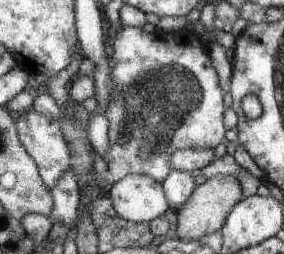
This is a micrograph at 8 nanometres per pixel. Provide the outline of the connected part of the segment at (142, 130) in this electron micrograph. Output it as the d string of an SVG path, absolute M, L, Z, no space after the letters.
M122 26L122 30L112 38L107 38L114 47L110 58L112 68L112 104L104 113L108 118L110 148L104 156L108 165L106 183L118 182L128 174L150 176L162 183L171 172L170 156L178 150L214 150L224 138L224 108L228 101L218 82L218 74L206 52L210 44L200 39L193 30L165 32L160 29L144 32L142 27Z

